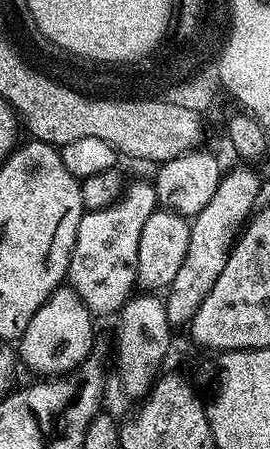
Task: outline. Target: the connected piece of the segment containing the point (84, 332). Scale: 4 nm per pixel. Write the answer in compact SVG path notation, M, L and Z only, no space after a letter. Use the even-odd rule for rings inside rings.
M64 284L51 293L49 300L33 312L29 328L17 340L17 354L35 376L62 376L78 370L79 365L92 357L95 346L95 330L91 327L91 309L83 303L81 296Z

